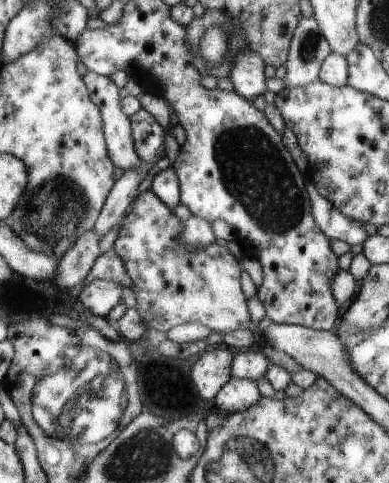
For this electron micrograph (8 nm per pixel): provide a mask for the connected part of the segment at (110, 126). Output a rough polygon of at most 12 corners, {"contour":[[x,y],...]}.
{"contour":[[87,70],[84,82],[100,108],[104,142],[117,167],[140,165],[131,121],[109,76]]}

